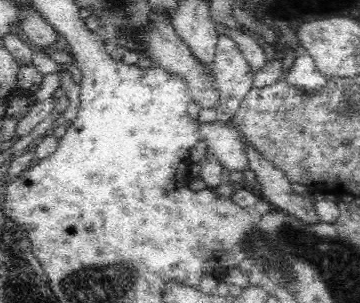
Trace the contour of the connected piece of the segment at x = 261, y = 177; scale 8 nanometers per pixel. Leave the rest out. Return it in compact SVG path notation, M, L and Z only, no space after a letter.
M233 118L229 119L226 121L226 126L231 128L233 131L237 132L237 134L239 134L239 138L241 140L241 142L243 142L243 146L245 146L245 154L247 154L247 160L249 160L249 170L253 171L253 173L255 173L255 179L257 180L257 183L259 183L259 191L261 191L261 193L263 195L265 195L265 197L267 197L267 199L270 200L270 202L272 203L272 207L274 210L278 210L280 212L283 212L285 214L291 215L291 216L295 216L297 217L297 219L307 223L307 224L319 224L320 223L320 218L318 217L318 215L316 214L316 208L314 205L314 200L311 198L310 194L301 194L301 195L297 195L297 193L293 193L293 191L291 190L291 183L289 182L289 179L287 179L287 177L283 174L283 171L280 171L279 169L276 169L275 166L273 166L263 155L260 155L259 151L256 151L255 148L253 148L248 142L247 140L245 140L245 138L243 138L243 136L240 136L240 133L238 133L237 128L235 128L235 124L233 124Z

